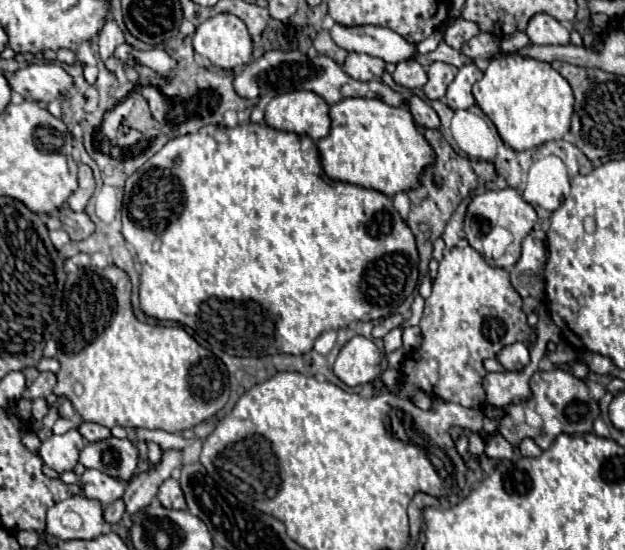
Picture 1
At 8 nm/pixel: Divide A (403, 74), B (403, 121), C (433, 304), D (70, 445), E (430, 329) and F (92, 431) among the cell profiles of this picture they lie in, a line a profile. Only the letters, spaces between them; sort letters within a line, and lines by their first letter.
A
B
C E
D
F

